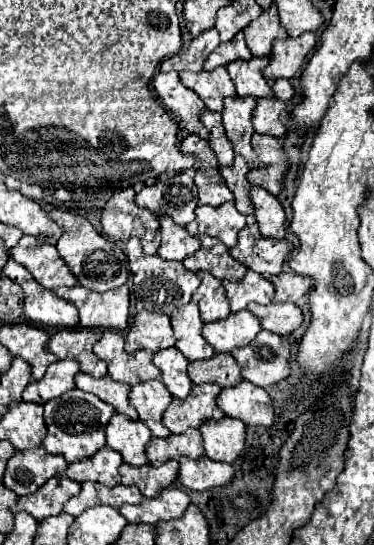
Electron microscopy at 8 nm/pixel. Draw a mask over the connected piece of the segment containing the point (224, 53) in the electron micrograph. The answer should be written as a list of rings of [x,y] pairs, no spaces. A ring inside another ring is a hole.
[[[239,32],[233,40],[229,40],[229,42],[221,42],[219,46],[217,46],[217,50],[213,50],[209,56],[207,56],[207,60],[205,60],[205,64],[203,64],[203,68],[205,70],[213,70],[213,68],[217,68],[217,66],[227,66],[227,62],[231,62],[231,60],[247,60],[247,58],[251,58],[251,52],[249,52],[249,48],[247,48],[247,44],[245,44],[245,40],[243,40],[243,32]]]

